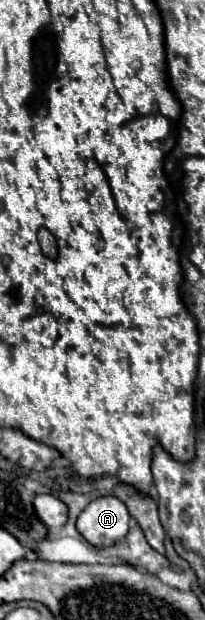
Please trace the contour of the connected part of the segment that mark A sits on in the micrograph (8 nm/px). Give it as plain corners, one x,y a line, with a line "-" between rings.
100,496
92,500
80,514
78,532
94,546
112,546
124,538
130,528
130,514
116,496

